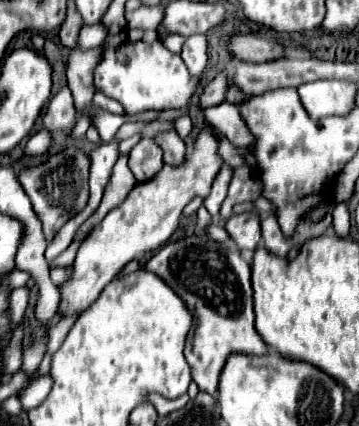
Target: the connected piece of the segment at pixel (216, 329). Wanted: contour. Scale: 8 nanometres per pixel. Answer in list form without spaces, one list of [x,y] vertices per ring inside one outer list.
[[[190,235],[180,241],[168,241],[146,263],[146,269],[154,271],[194,313],[196,325],[192,335],[192,351],[186,353],[186,361],[192,367],[192,381],[200,391],[214,393],[218,389],[218,375],[230,353],[268,353],[266,343],[254,329],[252,309],[252,285],[250,265],[242,255],[224,243],[212,241],[204,235]]]

